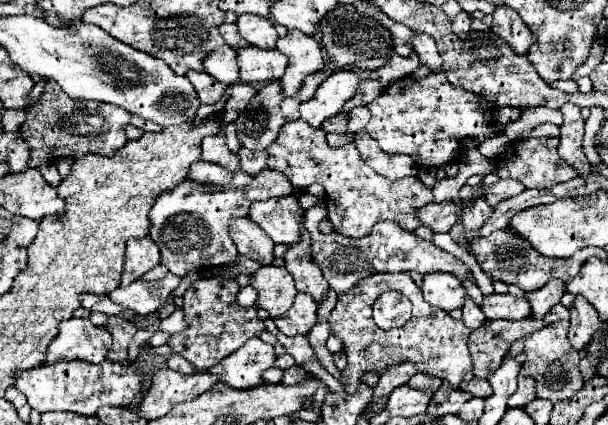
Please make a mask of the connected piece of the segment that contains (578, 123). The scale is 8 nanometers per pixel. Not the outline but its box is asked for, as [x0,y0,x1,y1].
[558,105,590,177]

